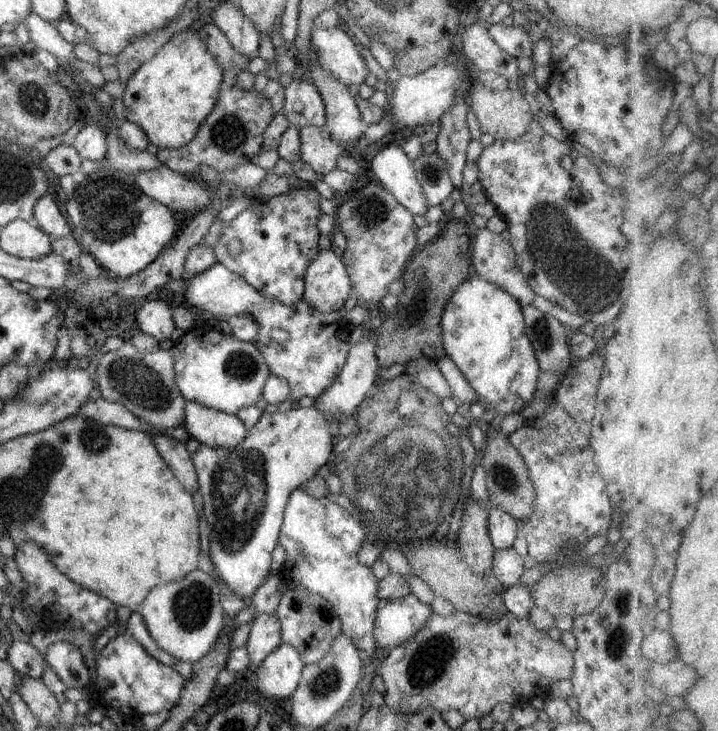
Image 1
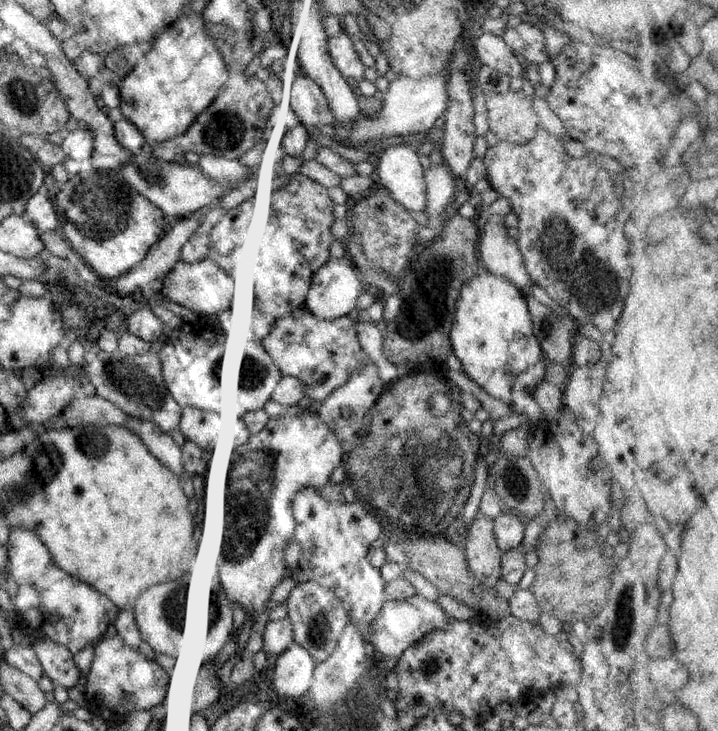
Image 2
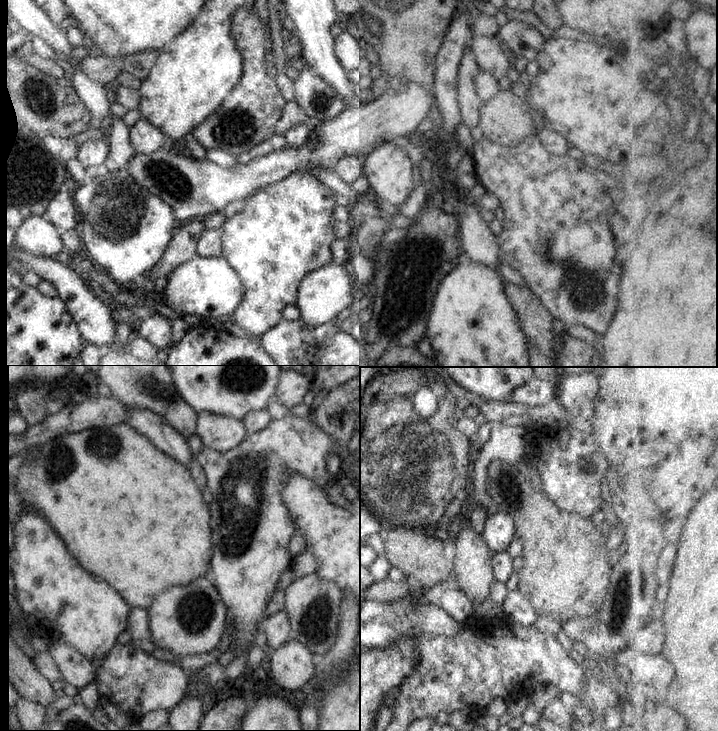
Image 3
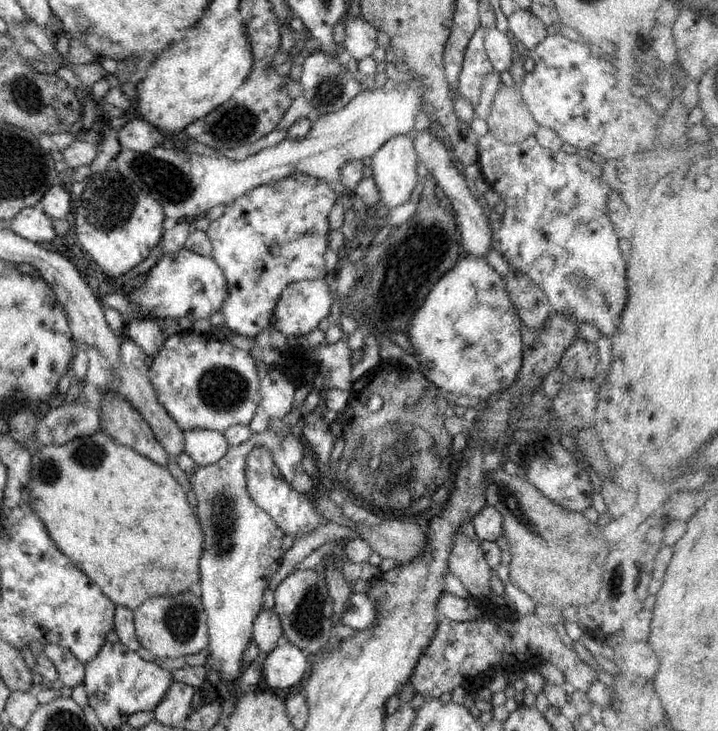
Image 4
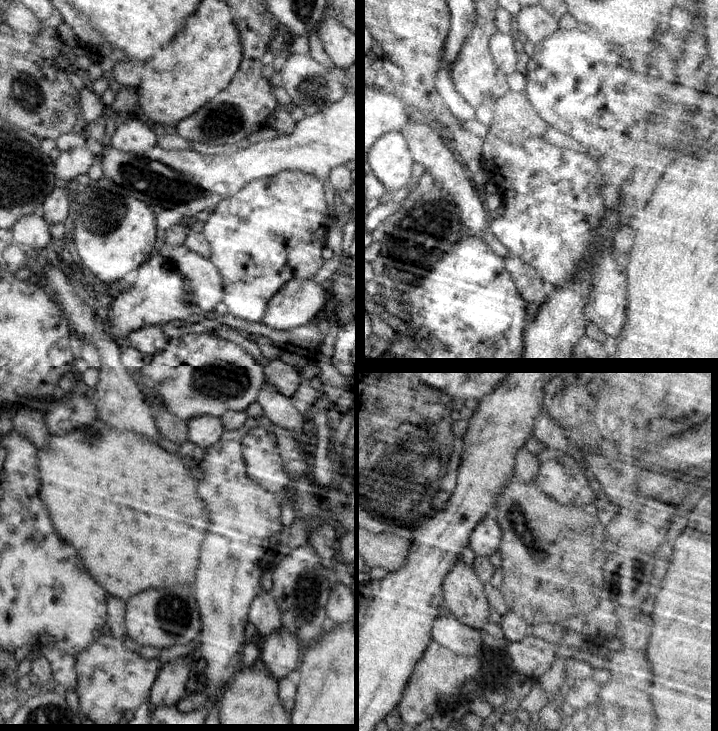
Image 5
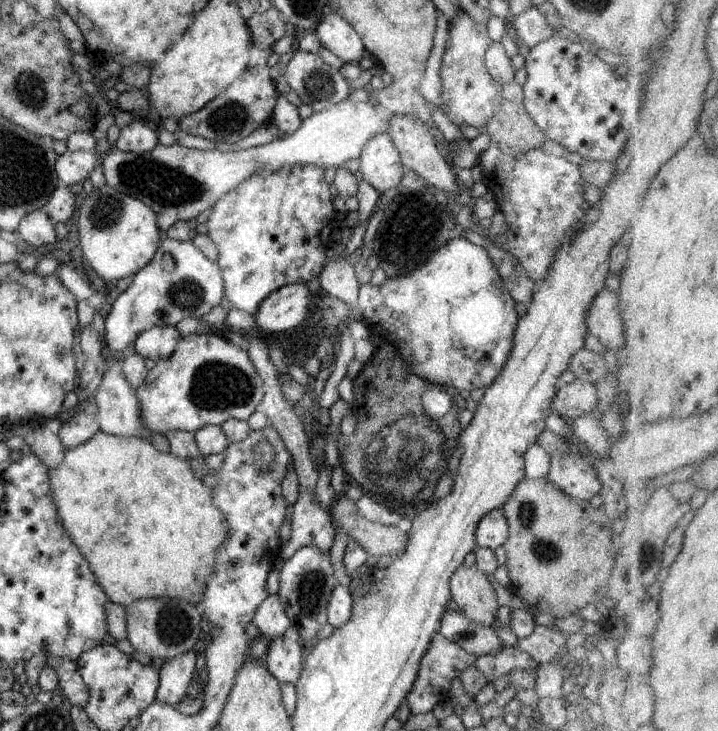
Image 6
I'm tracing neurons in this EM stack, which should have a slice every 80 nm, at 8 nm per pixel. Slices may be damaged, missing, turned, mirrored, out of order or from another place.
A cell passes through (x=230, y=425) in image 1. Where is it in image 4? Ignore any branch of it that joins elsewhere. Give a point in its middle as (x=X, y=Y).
(x=205, y=447)

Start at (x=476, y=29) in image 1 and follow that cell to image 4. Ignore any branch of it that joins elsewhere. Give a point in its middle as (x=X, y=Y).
(x=499, y=50)

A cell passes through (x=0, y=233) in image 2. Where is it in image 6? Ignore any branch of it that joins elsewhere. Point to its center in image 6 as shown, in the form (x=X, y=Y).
(x=36, y=229)

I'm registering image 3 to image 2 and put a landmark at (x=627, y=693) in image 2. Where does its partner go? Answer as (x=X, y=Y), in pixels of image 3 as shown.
(x=623, y=694)

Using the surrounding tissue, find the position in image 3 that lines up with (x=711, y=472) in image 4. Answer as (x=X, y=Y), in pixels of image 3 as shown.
(x=714, y=458)

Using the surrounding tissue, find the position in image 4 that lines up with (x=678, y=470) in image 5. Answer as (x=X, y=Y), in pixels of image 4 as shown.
(x=683, y=479)

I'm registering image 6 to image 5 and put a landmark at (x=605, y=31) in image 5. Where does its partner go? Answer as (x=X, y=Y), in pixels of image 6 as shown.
(x=599, y=39)

